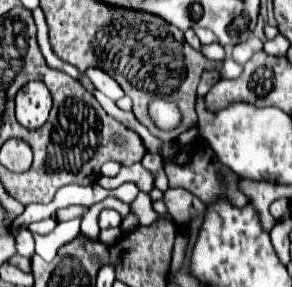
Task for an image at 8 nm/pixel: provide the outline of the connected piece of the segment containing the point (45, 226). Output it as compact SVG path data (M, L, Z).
M48 218L45 220L31 223L28 226L28 229L32 233L37 233L39 235L47 235L50 232L53 232L53 230L55 230L55 226L57 226L57 222L55 222L55 219Z

